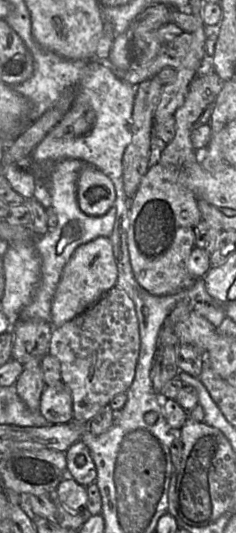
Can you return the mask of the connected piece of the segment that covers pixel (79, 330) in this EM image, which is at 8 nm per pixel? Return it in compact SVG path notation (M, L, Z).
M113 287L95 304L57 328L53 328L49 354L58 359L61 381L72 394L73 417L76 422L88 422L116 395L127 393L133 383L140 353L140 332L135 304L123 289Z

